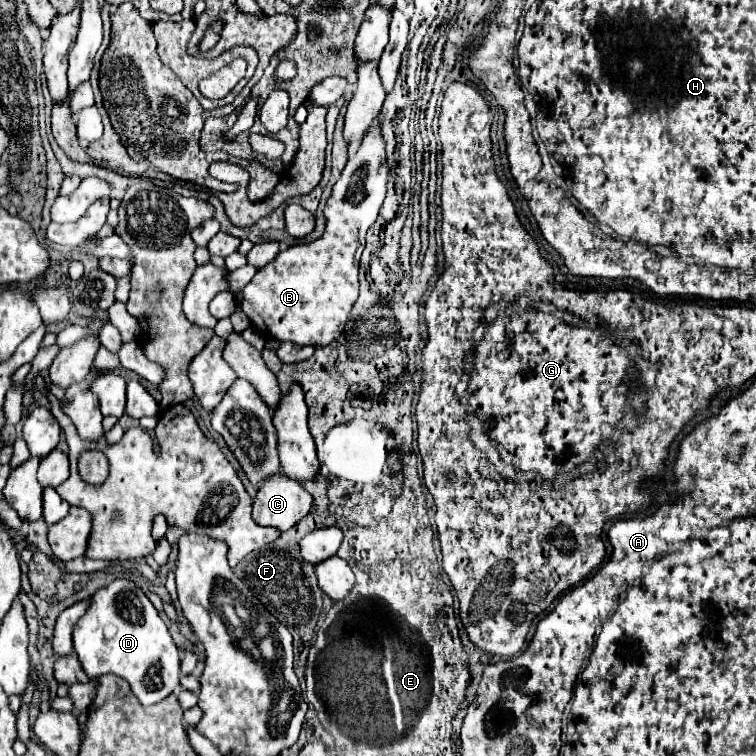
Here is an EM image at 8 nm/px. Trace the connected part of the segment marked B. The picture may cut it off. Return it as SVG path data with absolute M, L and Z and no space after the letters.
M378 115L378 119L374 121L374 125L364 133L358 151L348 159L348 163L346 163L340 179L334 183L332 197L328 199L326 209L324 209L324 215L326 215L326 231L324 231L324 235L322 235L320 239L312 241L312 243L292 245L292 247L288 247L286 251L280 251L280 253L274 257L274 261L270 261L268 265L260 267L260 269L256 271L254 279L252 279L246 287L242 287L238 305L240 305L240 309L246 313L246 317L250 319L252 327L258 329L258 333L266 333L266 335L270 335L270 337L274 337L274 339L278 339L278 341L290 341L290 343L296 343L296 345L312 345L312 347L328 345L328 343L332 343L334 339L340 337L340 333L342 333L342 329L344 329L344 325L346 325L346 321L348 321L348 317L350 317L350 309L352 309L352 305L354 305L354 301L356 301L356 297L358 297L358 249L360 249L360 233L366 235L368 227L370 227L370 225L376 221L376 217L378 217L378 211L380 211L382 201L384 201L384 195L386 195L388 171L390 171L390 167L388 167L388 161L386 161L386 141L384 141L384 137L382 137L382 115Z

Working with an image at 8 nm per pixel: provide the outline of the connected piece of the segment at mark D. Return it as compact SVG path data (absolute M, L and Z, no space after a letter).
M126 577L114 579L92 595L88 613L76 623L74 649L88 677L112 673L126 679L142 705L162 701L178 685L178 647L152 601Z

